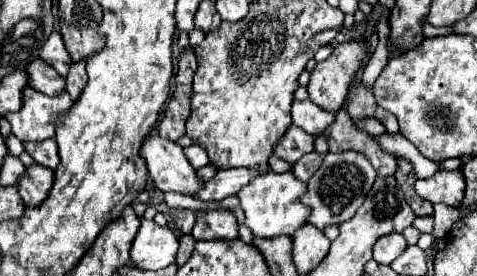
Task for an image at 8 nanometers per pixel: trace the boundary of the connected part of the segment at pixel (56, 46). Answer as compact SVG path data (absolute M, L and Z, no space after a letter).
M54 31L48 41L44 43L44 47L40 49L40 59L44 59L44 63L48 63L50 67L54 67L62 77L68 75L68 67L70 67L70 55L64 47L62 35L58 31Z

